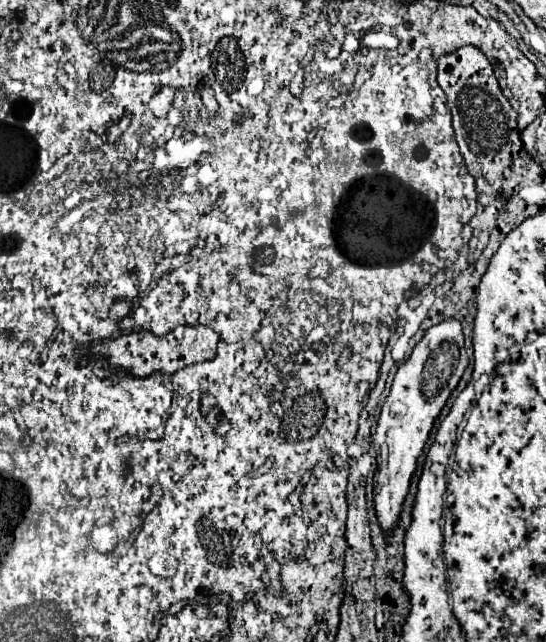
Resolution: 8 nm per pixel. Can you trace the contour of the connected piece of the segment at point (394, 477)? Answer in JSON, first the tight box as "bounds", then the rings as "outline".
{"bounds":[374,319,468,537],"outline":[[[444,319],[442,323],[426,331],[422,341],[414,347],[410,359],[406,359],[398,367],[374,433],[374,449],[378,463],[374,475],[374,507],[378,515],[378,525],[386,537],[392,535],[394,527],[400,521],[400,511],[410,491],[410,481],[416,471],[418,457],[422,455],[434,421],[444,409],[450,393],[456,389],[466,365],[468,355],[464,349],[462,325],[456,319]]]}

